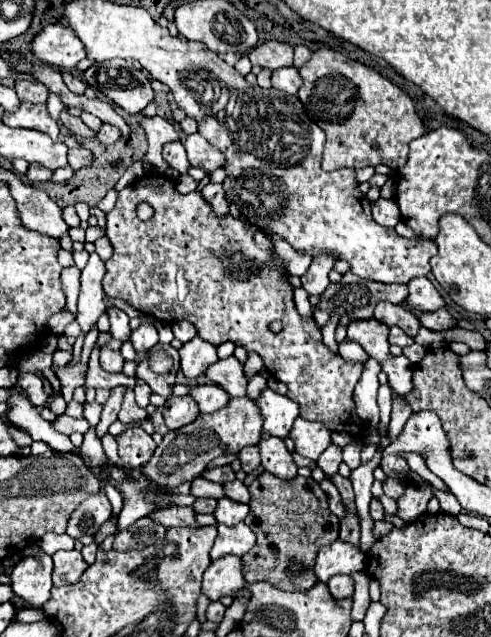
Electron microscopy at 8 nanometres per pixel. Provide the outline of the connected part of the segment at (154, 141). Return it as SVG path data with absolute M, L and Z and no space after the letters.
M137 114L137 120L145 128L145 134L147 134L147 140L149 140L149 152L147 152L145 160L149 160L154 167L164 173L166 161L162 157L163 144L179 142L181 140L179 132L173 128L173 124L169 124L167 120L163 120L159 116L143 118L143 114Z

